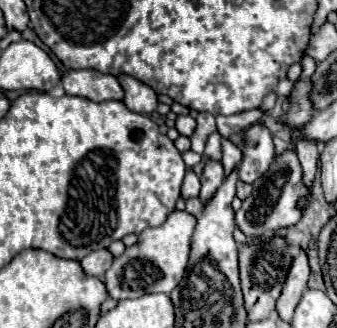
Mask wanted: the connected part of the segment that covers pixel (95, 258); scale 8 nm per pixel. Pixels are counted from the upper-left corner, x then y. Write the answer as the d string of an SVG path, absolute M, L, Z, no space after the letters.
M97 250L97 252L91 252L87 254L83 260L81 260L81 266L83 266L83 272L87 276L95 276L95 278L103 278L103 274L107 272L107 268L111 266L113 262L113 256L109 250Z

